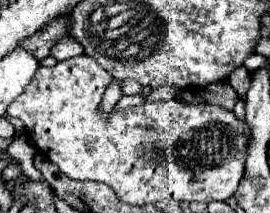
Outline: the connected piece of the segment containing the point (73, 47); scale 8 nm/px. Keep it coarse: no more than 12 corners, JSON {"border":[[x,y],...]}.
{"border":[[76,39],[58,41],[50,55],[58,61],[84,53]]}

